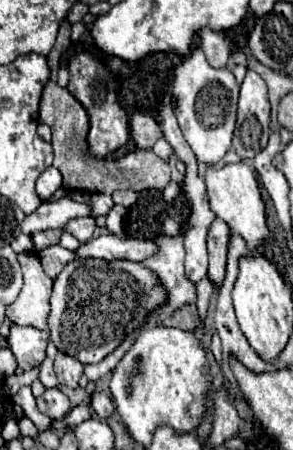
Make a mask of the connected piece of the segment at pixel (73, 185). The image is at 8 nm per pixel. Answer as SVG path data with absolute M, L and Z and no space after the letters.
M64 21L58 31L56 45L48 53L48 65L52 69L52 77L46 83L40 99L40 123L48 125L52 129L52 147L54 147L54 167L62 173L64 177L64 189L72 191L88 191L88 193L102 193L102 195L112 195L114 191L124 191L124 189L134 189L134 191L144 191L144 189L164 189L170 183L170 165L156 157L152 151L142 151L136 149L130 155L122 159L106 159L104 163L84 163L84 155L80 153L80 143L84 143L84 135L88 133L88 115L80 103L62 87L58 87L56 77L58 77L58 63L60 55L68 49L70 45L70 23Z

